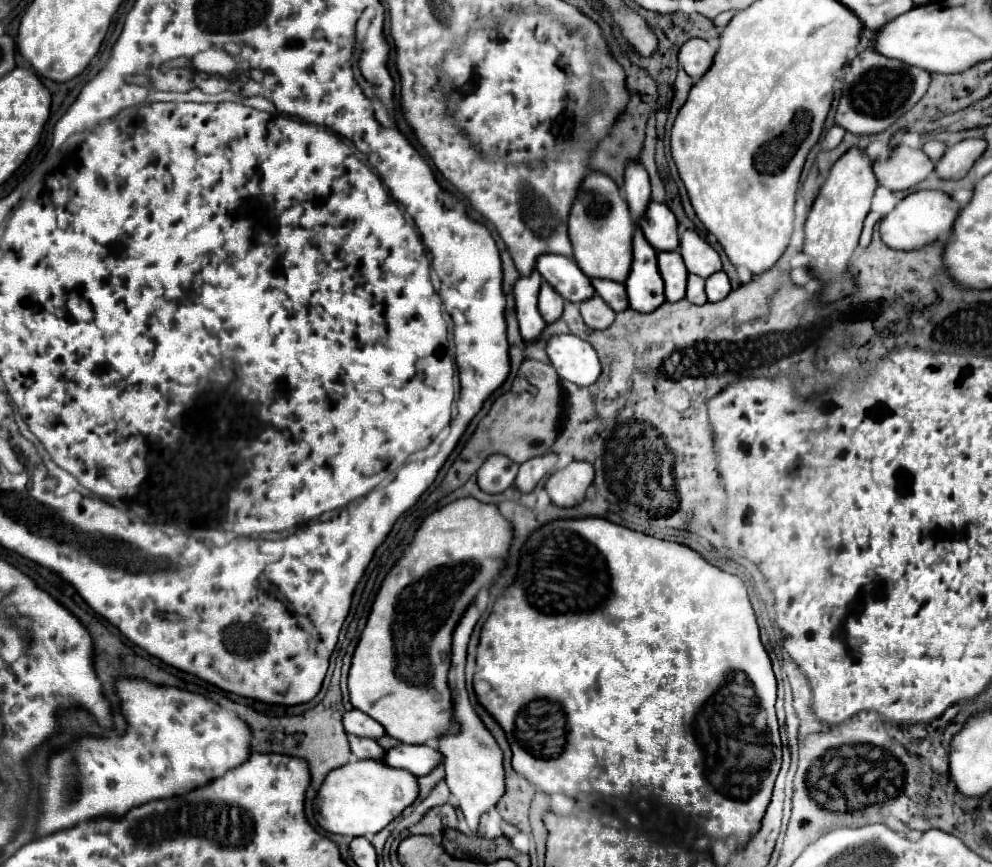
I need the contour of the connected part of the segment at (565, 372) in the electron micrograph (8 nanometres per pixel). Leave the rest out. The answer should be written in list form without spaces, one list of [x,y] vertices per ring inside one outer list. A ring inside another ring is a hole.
[[[572,333],[552,335],[546,341],[546,355],[560,379],[580,387],[592,385],[602,371],[594,347]]]

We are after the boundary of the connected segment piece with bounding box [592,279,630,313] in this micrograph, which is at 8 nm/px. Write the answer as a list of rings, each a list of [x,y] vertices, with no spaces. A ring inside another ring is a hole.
[[[592,279],[592,285],[596,289],[596,293],[616,311],[624,311],[628,309],[628,297],[626,297],[626,289],[622,283],[616,281],[608,281],[608,279]]]

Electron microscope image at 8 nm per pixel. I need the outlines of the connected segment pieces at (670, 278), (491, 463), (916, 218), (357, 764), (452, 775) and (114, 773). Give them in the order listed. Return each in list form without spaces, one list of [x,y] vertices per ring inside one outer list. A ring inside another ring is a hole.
[[[660,251],[658,255],[658,269],[664,279],[664,297],[666,301],[674,303],[686,297],[686,265],[678,251]]]
[[[490,455],[478,469],[478,485],[486,493],[502,493],[508,489],[518,473],[518,465],[504,455]]]
[[[916,191],[904,197],[880,223],[880,237],[890,249],[900,251],[912,251],[928,241],[936,241],[942,235],[948,235],[952,229],[952,223],[960,211],[960,205],[950,199],[942,191]]]
[[[362,759],[350,761],[334,769],[324,779],[316,795],[318,825],[334,835],[346,837],[372,837],[396,819],[418,797],[418,783],[412,773],[404,769],[386,769],[380,761]]]
[[[476,601],[464,611],[462,619],[458,621],[454,635],[452,635],[452,665],[448,671],[448,685],[452,691],[452,705],[454,705],[454,723],[460,725],[456,735],[444,733],[438,737],[438,751],[444,755],[444,769],[446,769],[446,785],[450,793],[458,799],[458,805],[466,817],[466,823],[472,831],[478,829],[478,819],[482,813],[490,811],[498,799],[504,795],[504,767],[502,767],[502,751],[496,745],[490,731],[482,725],[476,711],[470,705],[468,691],[464,685],[464,663],[466,663],[466,647],[472,635],[474,625],[480,619],[480,609]]]
[[[118,679],[118,697],[128,731],[118,729],[110,737],[84,737],[68,749],[56,753],[48,761],[46,783],[42,787],[42,815],[38,821],[38,837],[56,833],[94,817],[122,817],[132,807],[152,799],[182,795],[200,787],[250,757],[250,729],[234,713],[222,709],[212,699],[176,687],[152,685],[140,679]]]

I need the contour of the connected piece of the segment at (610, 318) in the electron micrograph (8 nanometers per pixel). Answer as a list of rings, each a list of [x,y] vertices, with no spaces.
[[[598,295],[590,297],[588,301],[582,301],[580,313],[590,329],[608,329],[616,317],[616,313]]]

